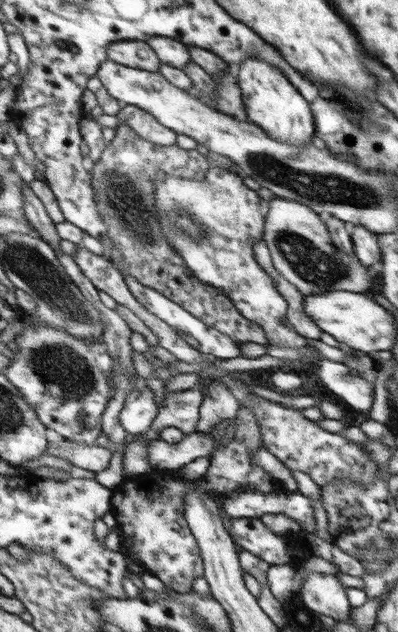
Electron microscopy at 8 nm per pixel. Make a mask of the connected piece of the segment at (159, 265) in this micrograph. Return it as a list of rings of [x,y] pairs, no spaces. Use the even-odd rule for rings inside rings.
[[[119,122],[116,136],[107,144],[102,157],[90,169],[96,192],[98,210],[109,225],[110,239],[124,256],[126,273],[145,287],[150,287],[179,303],[206,325],[215,327],[241,345],[253,342],[269,344],[266,330],[249,320],[234,302],[218,288],[207,285],[193,276],[182,255],[166,239],[161,215],[157,208],[157,181],[167,175],[202,181],[211,170],[207,156],[197,150],[186,150],[177,144],[162,146],[142,139],[127,123]]]

